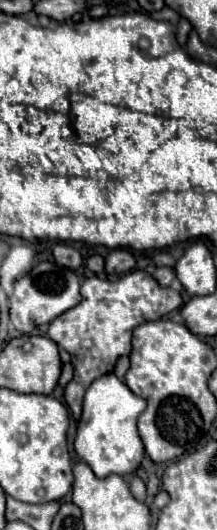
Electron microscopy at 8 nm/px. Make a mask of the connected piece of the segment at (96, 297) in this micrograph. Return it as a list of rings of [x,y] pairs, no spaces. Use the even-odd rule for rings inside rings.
[[[141,269],[129,271],[117,281],[101,279],[97,275],[89,277],[81,285],[81,295],[83,301],[51,321],[47,329],[47,335],[71,355],[73,379],[65,387],[65,401],[77,421],[81,417],[85,389],[97,377],[111,373],[121,355],[131,353],[133,329],[147,321],[159,321],[167,313],[179,309],[183,303],[177,291],[173,291],[171,287],[161,287],[151,273]]]

